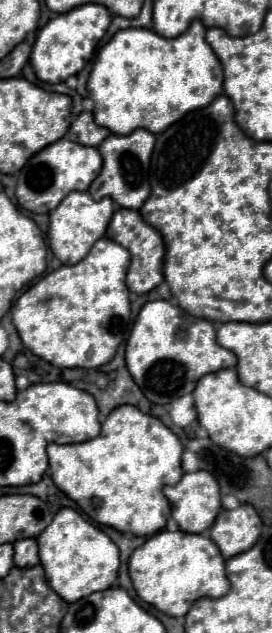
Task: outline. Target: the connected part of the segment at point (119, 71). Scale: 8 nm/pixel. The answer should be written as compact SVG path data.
M196 20L178 38L164 38L154 30L146 28L126 28L118 30L108 44L104 44L96 58L88 78L88 96L94 100L94 122L108 128L114 134L130 134L136 128L150 130L152 134L164 132L172 122L180 120L184 114L208 106L216 94L222 94L222 66L212 48L206 44L206 26Z

